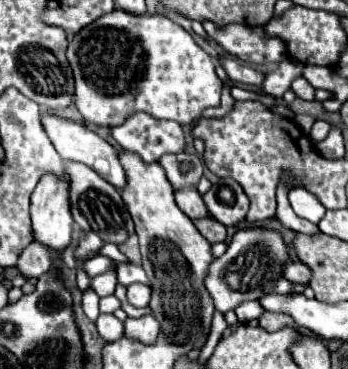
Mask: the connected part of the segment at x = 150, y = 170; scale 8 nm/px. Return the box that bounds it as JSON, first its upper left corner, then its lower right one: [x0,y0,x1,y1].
[119,150,213,342]

